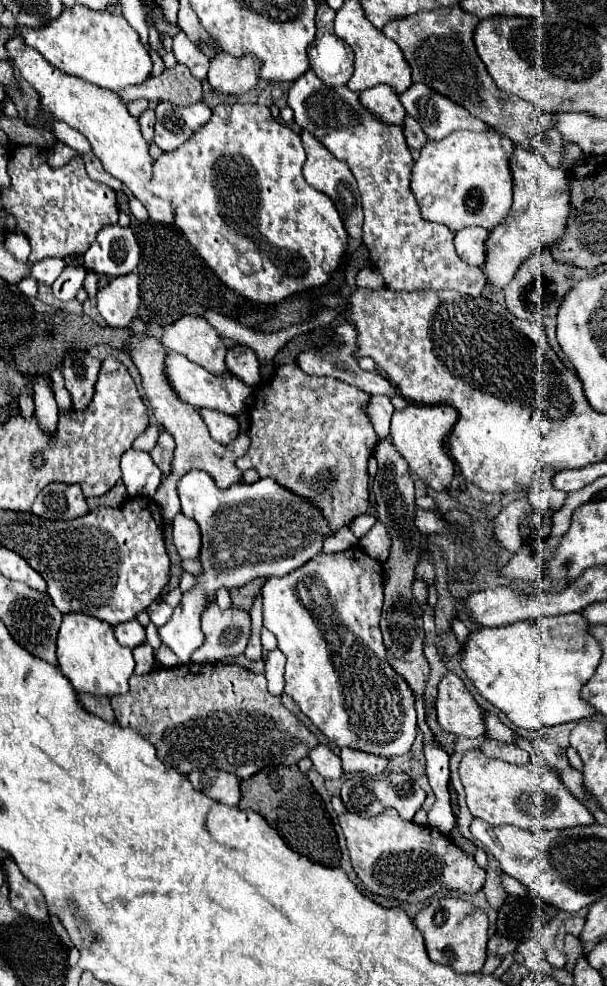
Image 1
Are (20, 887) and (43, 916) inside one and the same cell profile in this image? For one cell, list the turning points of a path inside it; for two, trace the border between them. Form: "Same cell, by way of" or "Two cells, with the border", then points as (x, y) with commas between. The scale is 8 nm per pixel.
Same cell, by way of (39, 914)

